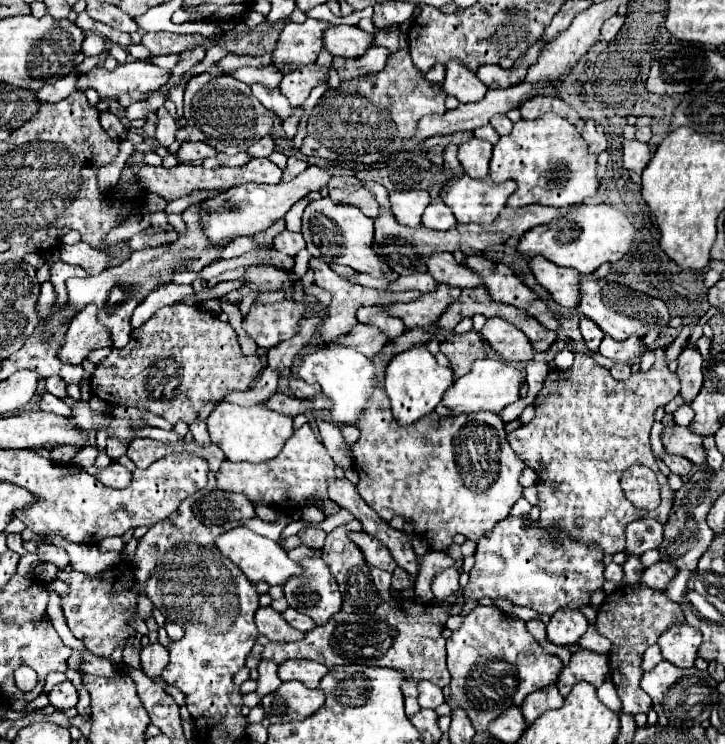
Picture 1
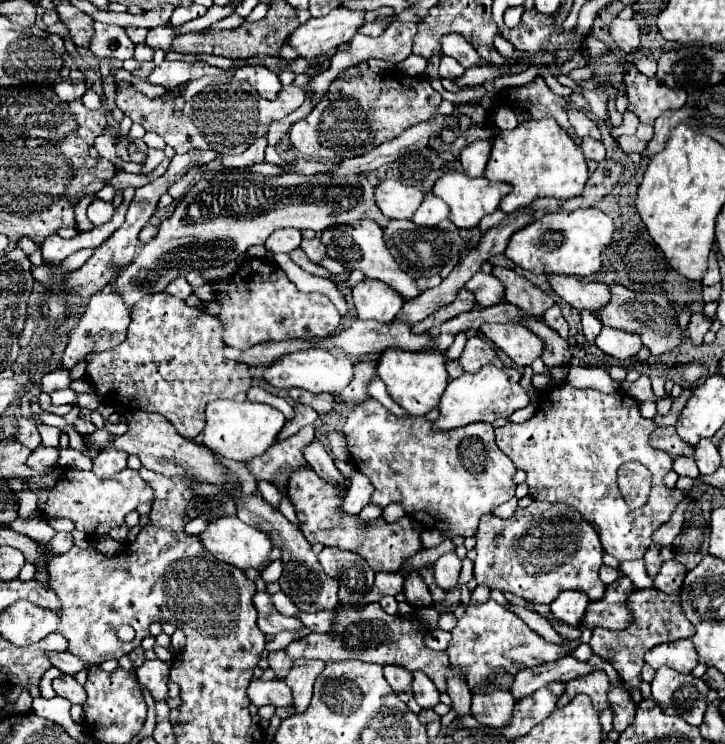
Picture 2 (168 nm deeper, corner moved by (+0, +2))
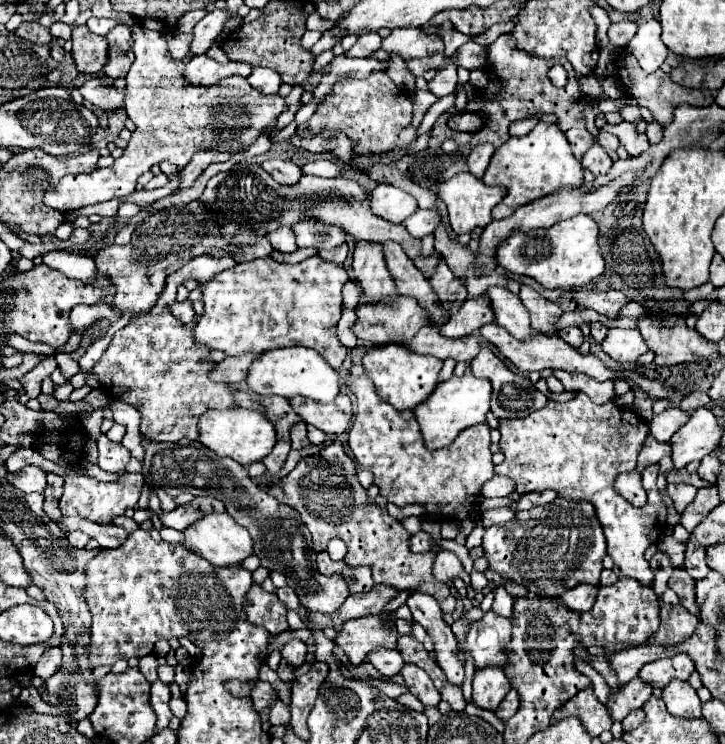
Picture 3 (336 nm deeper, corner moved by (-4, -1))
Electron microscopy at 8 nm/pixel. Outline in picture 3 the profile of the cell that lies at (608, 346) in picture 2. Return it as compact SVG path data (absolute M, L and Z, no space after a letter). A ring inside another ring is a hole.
M608 329L602 349L620 363L634 363L640 355L648 351L638 329Z

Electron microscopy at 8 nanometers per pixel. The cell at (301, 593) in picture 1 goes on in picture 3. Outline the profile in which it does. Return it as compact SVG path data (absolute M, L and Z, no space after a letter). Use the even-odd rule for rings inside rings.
M142 437L142 447L146 451L142 473L150 485L164 489L172 499L184 493L210 495L220 499L226 505L226 511L250 531L254 553L258 555L260 565L270 571L280 571L286 577L288 587L298 593L300 603L308 611L334 613L346 601L346 581L342 581L340 575L324 577L318 573L318 569L314 569L316 551L310 549L310 531L300 521L298 511L260 489L240 463L232 461L230 457L218 457L200 441L182 439L176 443L158 443Z

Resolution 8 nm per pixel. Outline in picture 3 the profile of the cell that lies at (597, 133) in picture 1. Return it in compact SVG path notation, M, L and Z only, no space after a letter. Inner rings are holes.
M594 143L594 145L582 155L580 161L582 161L582 167L588 169L588 171L592 171L596 177L608 173L610 167L612 167L612 159L606 155L606 151L604 151L598 143Z

